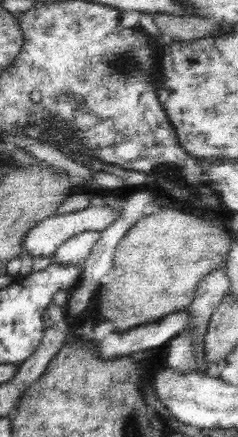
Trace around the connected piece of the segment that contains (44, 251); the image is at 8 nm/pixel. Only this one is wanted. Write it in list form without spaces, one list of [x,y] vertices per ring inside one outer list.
[[[93,203],[85,210],[55,215],[39,224],[26,236],[22,253],[28,252],[33,257],[46,257],[51,260],[51,254],[68,238],[80,232],[100,232],[120,218],[122,207],[112,211],[104,204]]]

